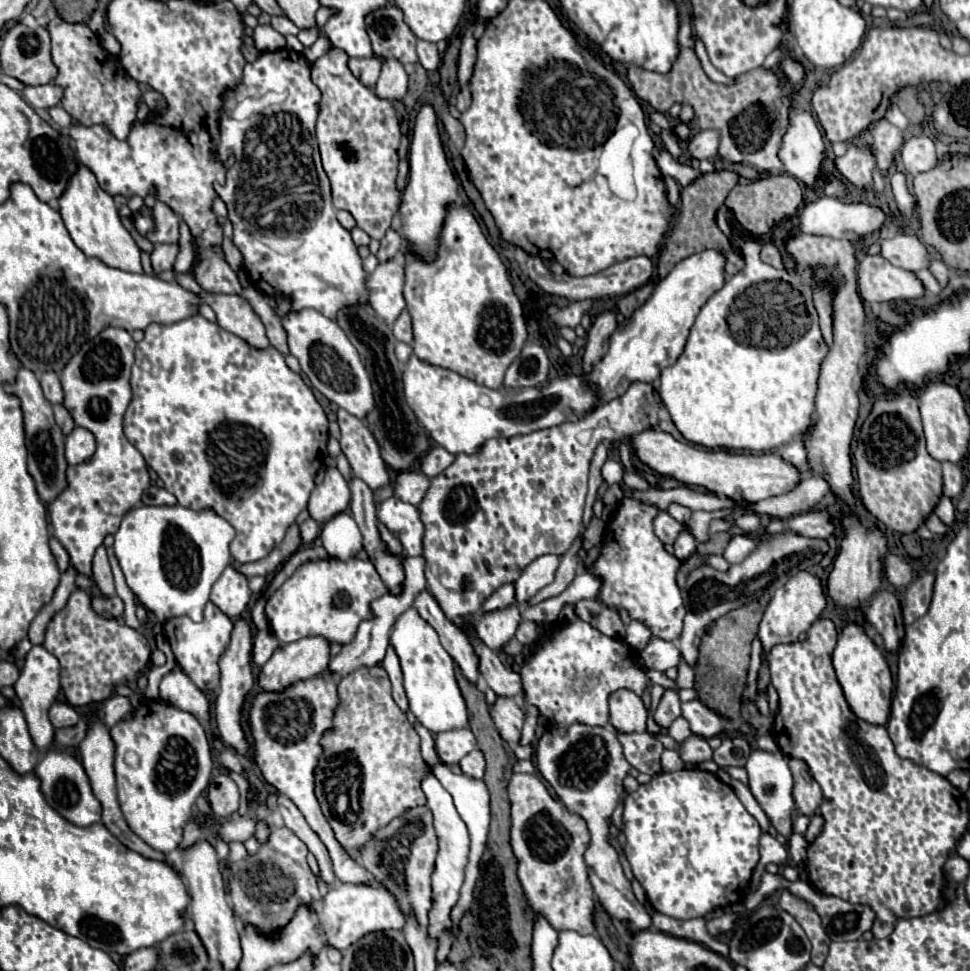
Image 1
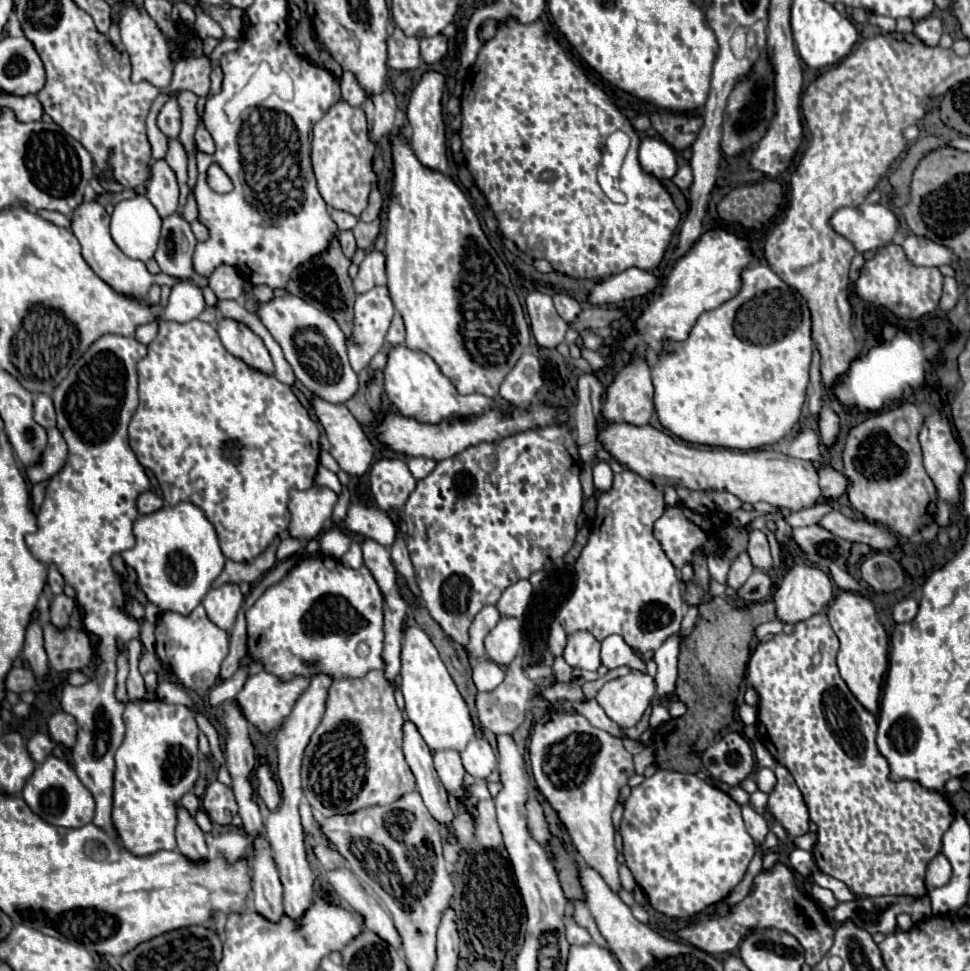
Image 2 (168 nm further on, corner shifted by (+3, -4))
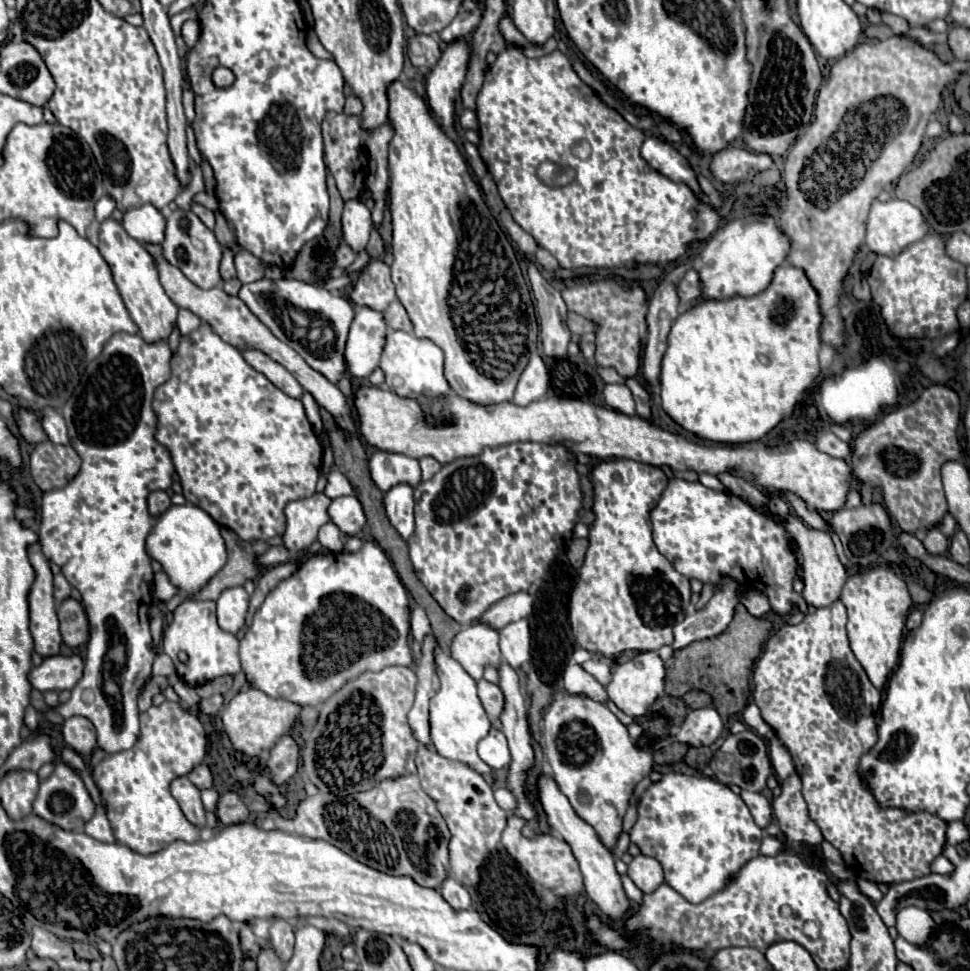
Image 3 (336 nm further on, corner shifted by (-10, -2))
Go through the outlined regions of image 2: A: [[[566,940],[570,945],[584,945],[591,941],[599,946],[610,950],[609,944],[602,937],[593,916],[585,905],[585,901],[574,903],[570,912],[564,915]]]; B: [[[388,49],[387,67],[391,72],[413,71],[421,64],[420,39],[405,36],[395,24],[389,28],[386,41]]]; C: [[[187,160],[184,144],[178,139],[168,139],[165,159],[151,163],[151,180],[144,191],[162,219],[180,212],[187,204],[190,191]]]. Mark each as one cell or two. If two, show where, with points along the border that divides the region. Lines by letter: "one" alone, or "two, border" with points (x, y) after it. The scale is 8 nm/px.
A: two, border (570, 910), (572, 918), (588, 932), (592, 940)
B: one
C: two, border (165, 159), (164, 161), (176, 177), (179, 189), (177, 197), (179, 210)

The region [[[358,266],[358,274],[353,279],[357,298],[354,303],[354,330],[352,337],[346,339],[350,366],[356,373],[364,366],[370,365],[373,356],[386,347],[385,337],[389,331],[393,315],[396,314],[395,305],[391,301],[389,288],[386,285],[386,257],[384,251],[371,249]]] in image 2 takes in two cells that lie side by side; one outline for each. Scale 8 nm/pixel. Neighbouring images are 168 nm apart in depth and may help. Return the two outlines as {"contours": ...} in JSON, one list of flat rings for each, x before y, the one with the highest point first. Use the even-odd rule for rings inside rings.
{"contours":[[[371,249,358,266,358,274,353,279,357,294,371,290,374,286,386,285,386,257,384,251]],[[387,285,374,286,371,290,357,295,354,303,354,330,352,337,346,339,348,358,353,371,361,372,364,366,370,365,373,356,386,347,385,337,396,312]]]}

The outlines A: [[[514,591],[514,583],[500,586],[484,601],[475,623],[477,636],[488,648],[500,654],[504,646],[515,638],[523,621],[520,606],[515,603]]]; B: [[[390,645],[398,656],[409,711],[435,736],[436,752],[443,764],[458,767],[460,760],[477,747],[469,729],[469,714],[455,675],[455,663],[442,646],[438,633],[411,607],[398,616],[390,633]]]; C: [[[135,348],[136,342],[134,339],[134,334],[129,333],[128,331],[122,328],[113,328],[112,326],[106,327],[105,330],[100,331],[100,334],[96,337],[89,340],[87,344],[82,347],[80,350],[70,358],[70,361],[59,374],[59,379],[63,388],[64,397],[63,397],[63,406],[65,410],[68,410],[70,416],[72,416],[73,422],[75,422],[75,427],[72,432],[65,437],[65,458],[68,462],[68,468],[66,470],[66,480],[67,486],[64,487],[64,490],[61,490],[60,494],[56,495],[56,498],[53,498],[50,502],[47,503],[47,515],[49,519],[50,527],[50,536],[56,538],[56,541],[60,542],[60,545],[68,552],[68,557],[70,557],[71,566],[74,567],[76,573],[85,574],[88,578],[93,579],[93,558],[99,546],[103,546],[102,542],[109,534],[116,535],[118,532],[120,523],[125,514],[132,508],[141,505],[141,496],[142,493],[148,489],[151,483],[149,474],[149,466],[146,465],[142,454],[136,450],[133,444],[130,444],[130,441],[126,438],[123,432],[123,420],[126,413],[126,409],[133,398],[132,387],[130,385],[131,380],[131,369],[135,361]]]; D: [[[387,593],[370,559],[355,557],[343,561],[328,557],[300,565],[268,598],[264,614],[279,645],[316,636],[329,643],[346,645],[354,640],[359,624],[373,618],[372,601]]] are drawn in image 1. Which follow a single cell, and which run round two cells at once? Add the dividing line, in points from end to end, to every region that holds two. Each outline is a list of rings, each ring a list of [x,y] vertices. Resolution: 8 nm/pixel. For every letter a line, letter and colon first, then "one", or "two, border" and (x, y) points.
A: two, border (515, 604), (497, 609), (480, 613)
B: two, border (468, 728), (449, 729), (434, 735)
C: two, border (75, 426), (84, 427), (93, 435), (95, 450), (80, 463), (69, 465)
D: one

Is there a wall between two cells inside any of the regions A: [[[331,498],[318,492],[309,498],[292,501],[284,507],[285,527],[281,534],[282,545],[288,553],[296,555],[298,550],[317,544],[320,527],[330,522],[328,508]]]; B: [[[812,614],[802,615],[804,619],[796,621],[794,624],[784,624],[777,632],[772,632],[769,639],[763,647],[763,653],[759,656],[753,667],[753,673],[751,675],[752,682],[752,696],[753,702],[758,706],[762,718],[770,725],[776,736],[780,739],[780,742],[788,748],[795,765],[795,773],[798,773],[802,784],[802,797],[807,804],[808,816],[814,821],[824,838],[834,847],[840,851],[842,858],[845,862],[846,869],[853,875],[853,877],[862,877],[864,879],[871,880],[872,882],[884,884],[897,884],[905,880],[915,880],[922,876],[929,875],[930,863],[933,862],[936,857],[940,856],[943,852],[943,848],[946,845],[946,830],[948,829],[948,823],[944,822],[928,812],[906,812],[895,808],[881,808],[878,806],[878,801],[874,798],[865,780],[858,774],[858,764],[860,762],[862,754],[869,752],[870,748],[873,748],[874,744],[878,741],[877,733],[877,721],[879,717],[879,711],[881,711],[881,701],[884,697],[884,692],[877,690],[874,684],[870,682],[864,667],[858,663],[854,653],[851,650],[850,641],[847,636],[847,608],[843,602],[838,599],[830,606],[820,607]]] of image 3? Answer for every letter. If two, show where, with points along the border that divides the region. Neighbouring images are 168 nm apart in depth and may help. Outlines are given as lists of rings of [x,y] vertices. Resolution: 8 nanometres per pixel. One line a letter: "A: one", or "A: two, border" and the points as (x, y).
A: one
B: one

